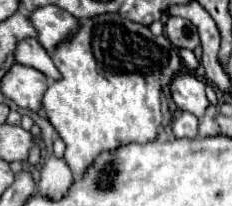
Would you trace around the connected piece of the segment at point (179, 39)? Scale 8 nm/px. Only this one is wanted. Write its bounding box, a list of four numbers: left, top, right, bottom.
[165,16,201,50]

